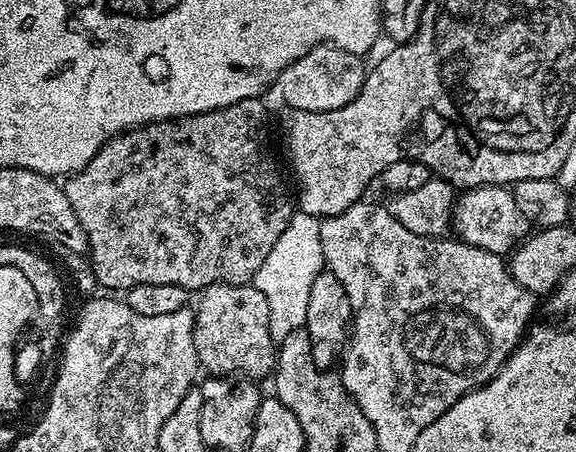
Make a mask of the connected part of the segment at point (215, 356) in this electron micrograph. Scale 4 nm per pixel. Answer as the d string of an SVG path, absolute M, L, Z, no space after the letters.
M254 283L249 284L210 284L208 288L202 289L198 293L199 305L194 305L193 311L195 313L195 329L193 330L193 342L197 346L197 358L200 365L204 369L207 368L212 377L215 378L255 378L251 376L267 376L272 375L275 358L277 355L277 342L271 337L269 330L269 302L265 302L265 294L261 294L261 290L255 288Z

